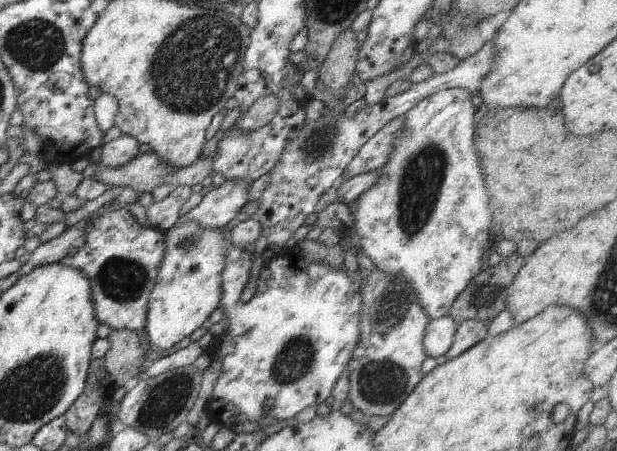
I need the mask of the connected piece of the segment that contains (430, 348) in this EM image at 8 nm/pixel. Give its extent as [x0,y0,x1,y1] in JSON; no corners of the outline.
[423,314,457,358]

